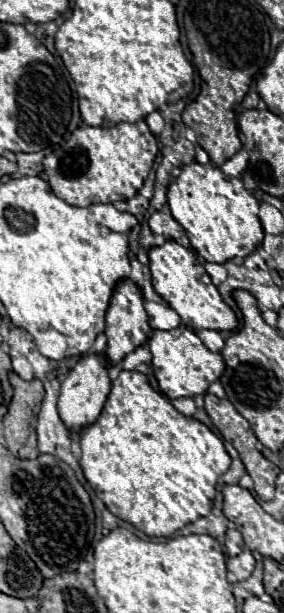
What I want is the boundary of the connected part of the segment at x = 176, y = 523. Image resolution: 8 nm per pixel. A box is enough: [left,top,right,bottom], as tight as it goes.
[79,371,231,537]

